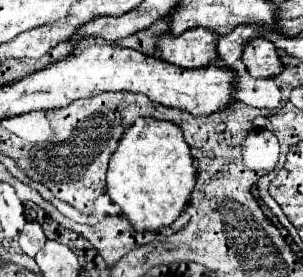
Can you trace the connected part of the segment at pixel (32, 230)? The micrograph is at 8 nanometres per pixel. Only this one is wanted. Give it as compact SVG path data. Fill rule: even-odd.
M27 222L23 232L21 232L21 238L19 238L23 252L29 256L35 256L45 246L45 242L47 242L47 238L43 234L41 224L39 222Z

